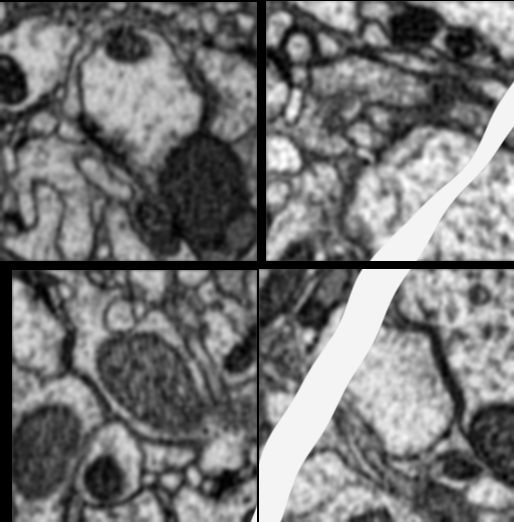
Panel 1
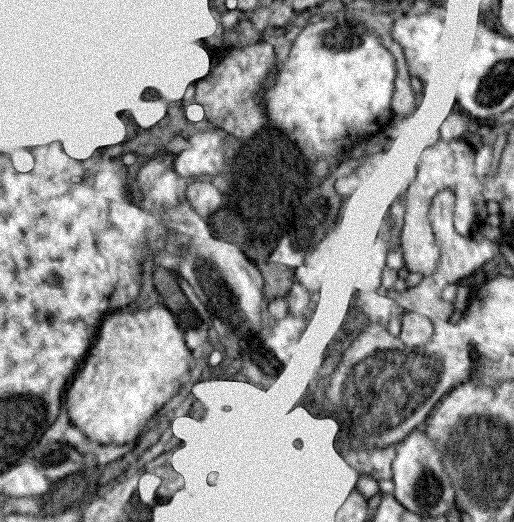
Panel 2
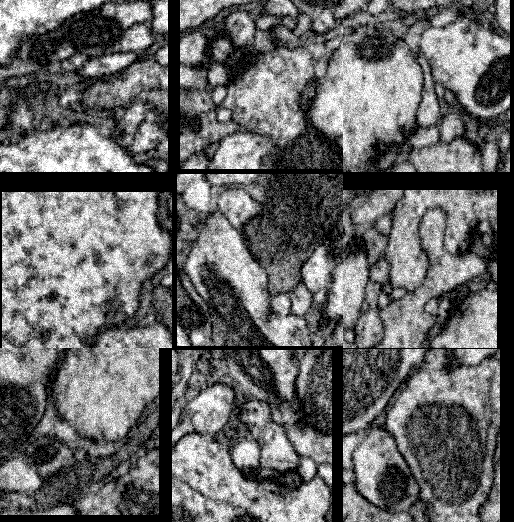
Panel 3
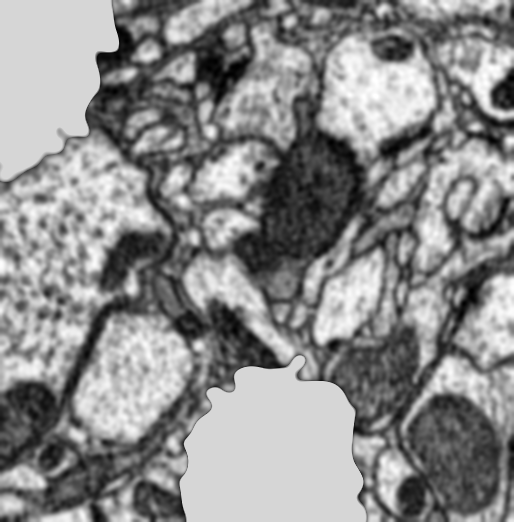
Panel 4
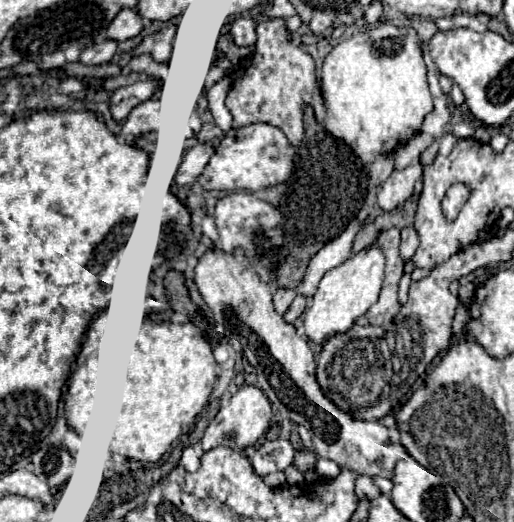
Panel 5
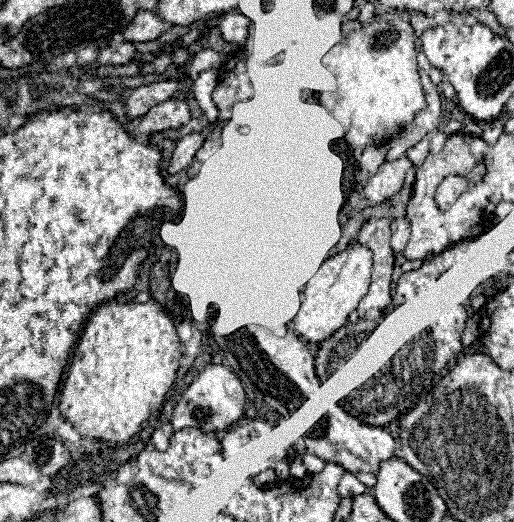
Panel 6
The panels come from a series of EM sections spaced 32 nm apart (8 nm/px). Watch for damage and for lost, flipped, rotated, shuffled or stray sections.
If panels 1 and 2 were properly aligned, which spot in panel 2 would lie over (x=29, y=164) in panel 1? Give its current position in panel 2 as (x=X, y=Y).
(x=460, y=168)

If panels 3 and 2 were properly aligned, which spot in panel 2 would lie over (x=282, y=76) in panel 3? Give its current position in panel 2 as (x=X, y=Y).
(x=247, y=70)

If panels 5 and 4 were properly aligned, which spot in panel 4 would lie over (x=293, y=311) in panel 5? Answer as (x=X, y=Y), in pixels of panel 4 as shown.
(x=295, y=321)

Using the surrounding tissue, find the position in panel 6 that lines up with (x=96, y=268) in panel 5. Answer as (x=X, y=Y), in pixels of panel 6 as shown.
(x=110, y=271)

